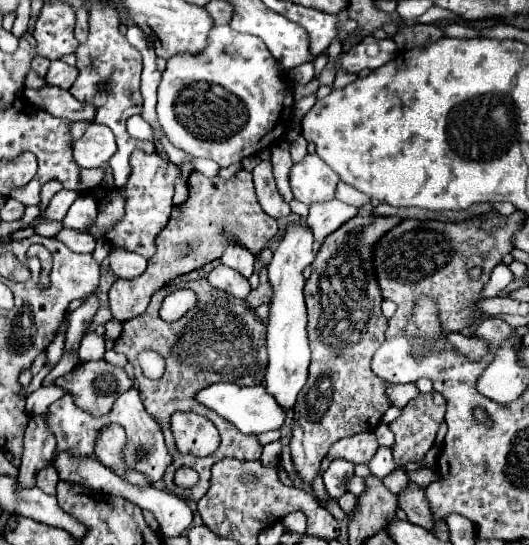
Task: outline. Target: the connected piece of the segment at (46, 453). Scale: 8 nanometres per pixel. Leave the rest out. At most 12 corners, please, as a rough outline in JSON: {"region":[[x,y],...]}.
{"region":[[45,416],[25,430],[17,488],[33,488],[39,468],[53,460],[55,444]]}

